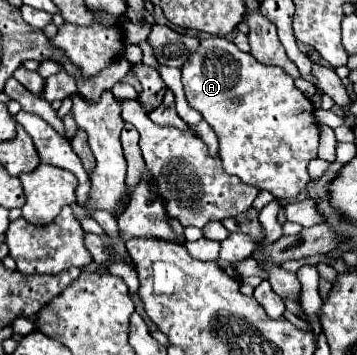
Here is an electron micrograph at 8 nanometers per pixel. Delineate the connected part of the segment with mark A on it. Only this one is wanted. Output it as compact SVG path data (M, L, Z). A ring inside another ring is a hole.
M227 37L203 39L201 47L191 53L189 61L183 65L181 71L189 105L203 115L203 119L215 129L219 137L223 169L229 175L237 175L247 185L267 189L269 193L273 193L273 197L297 197L311 181L307 173L307 163L317 157L319 123L313 113L313 103L295 87L295 81L287 77L281 67L261 65L251 53L243 53Z

